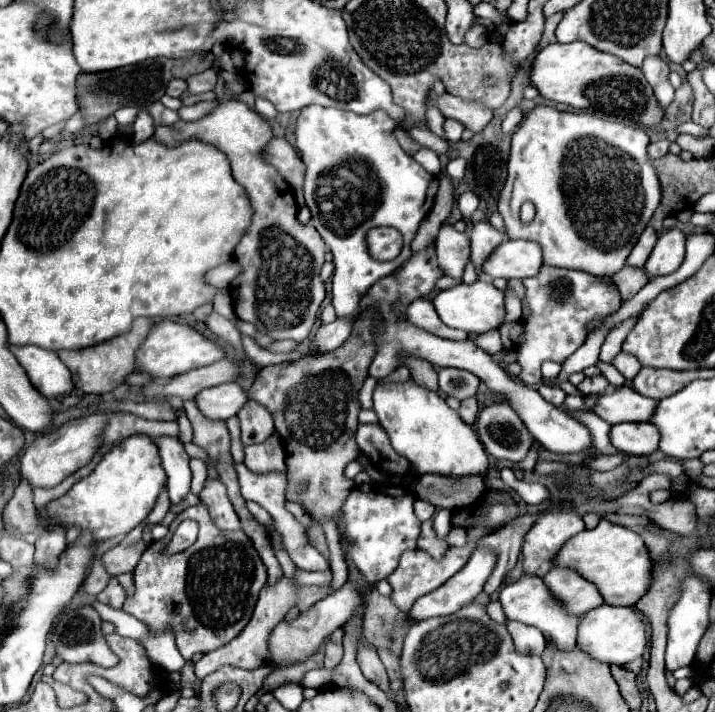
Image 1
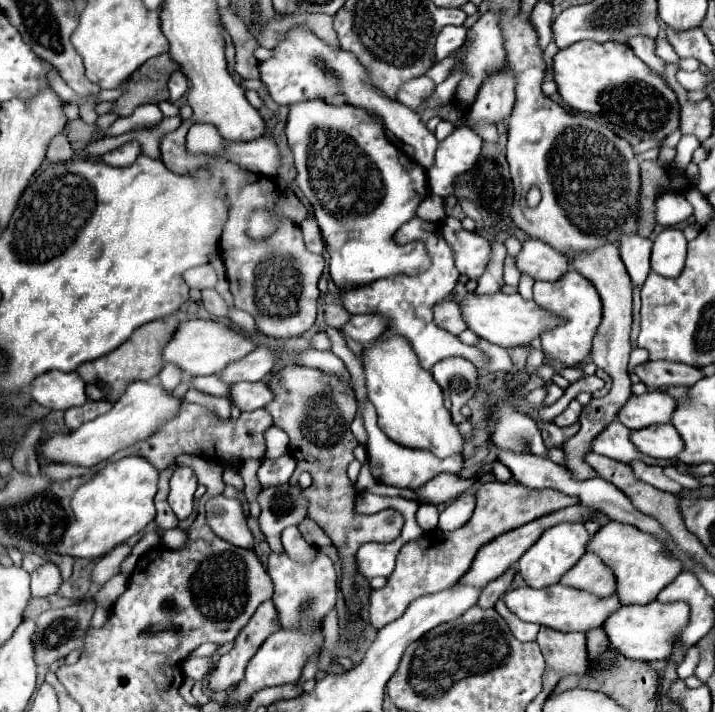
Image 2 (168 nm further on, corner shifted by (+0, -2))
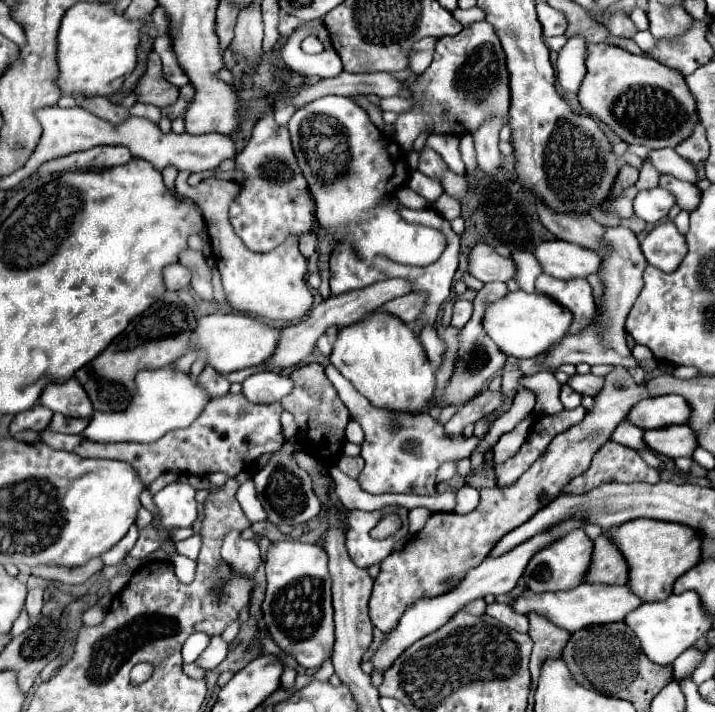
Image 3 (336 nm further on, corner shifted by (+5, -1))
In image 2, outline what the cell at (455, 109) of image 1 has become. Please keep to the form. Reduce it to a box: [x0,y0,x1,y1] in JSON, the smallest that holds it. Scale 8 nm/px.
[397,76,435,110]

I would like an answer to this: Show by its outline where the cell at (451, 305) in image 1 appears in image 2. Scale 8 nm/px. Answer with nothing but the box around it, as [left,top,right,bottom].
[459,292,565,348]

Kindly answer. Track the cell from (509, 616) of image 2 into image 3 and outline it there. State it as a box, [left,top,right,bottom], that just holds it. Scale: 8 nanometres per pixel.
[486,603,528,633]

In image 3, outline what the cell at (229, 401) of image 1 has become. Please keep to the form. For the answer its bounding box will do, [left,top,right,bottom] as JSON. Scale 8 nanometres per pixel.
[242,371,292,403]

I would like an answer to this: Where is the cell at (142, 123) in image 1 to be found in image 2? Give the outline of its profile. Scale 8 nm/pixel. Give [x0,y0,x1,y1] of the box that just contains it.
[101,140,141,166]

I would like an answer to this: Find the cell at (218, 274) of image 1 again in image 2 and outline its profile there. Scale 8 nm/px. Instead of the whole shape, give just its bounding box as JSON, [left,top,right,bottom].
[183,264,217,288]

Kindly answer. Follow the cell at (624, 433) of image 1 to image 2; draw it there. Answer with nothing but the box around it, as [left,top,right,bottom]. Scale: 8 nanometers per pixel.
[631,424,683,460]

